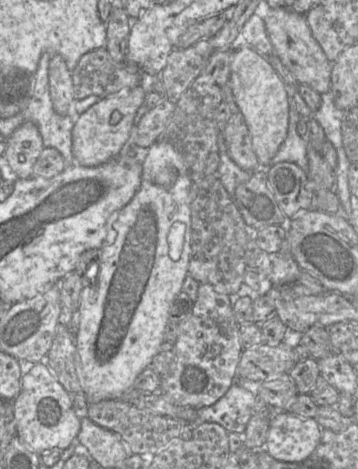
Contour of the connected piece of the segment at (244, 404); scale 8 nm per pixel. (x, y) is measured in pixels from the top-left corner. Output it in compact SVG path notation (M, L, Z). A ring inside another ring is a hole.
M235 381L216 403L198 409L195 421L187 423L218 423L228 432L242 435L254 414L254 406L255 395Z

